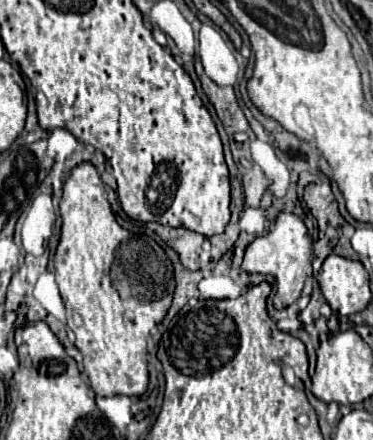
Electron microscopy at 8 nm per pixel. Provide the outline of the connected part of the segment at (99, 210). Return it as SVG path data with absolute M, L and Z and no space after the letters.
M90 162L78 164L64 182L60 214L62 234L54 256L56 284L66 306L68 326L76 336L76 348L84 356L84 372L90 378L90 386L96 396L142 396L148 388L146 338L150 328L162 322L172 304L176 286L172 262L152 238L136 238L116 222L106 200L104 184Z

